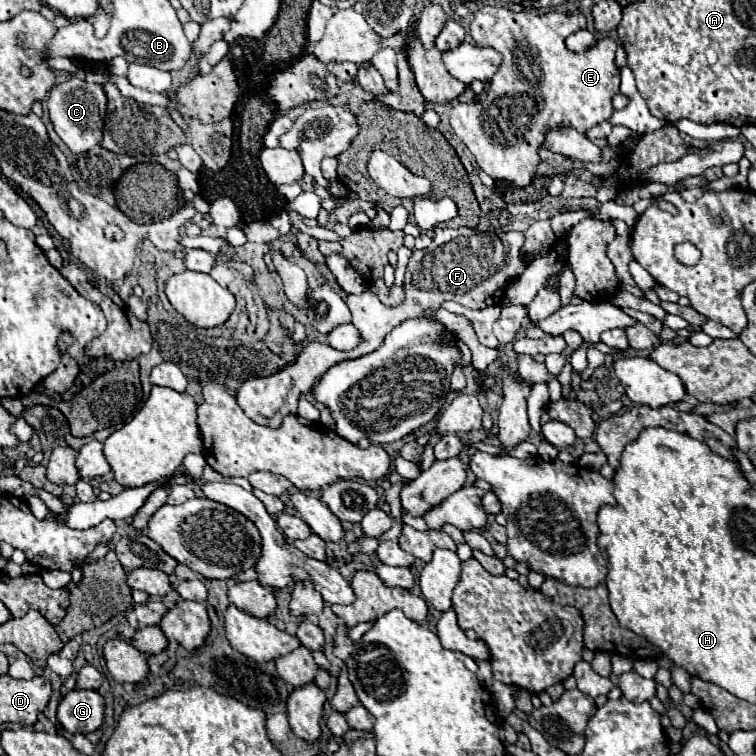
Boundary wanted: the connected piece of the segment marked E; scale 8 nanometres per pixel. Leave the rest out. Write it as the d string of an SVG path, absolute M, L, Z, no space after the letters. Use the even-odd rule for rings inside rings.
M482 6L474 12L474 20L470 22L474 42L478 46L492 46L504 56L502 66L488 82L482 108L484 116L496 120L506 144L492 144L492 130L488 134L476 134L474 142L472 136L466 140L466 134L460 132L460 140L468 146L478 166L494 180L506 180L520 188L528 186L542 162L538 150L548 130L570 126L586 134L612 116L612 96L620 86L620 72L614 64L618 44L604 38L582 54L570 52L564 40L578 28L586 28L586 16L582 12L532 14L512 12L504 6ZM494 102L498 102L498 110Z

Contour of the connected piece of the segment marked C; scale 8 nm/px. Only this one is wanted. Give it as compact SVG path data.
M70 78L62 84L56 84L48 92L48 114L54 124L54 130L74 154L88 152L96 144L100 144L104 128L100 112L106 112L106 94L102 84L88 84L86 80Z

